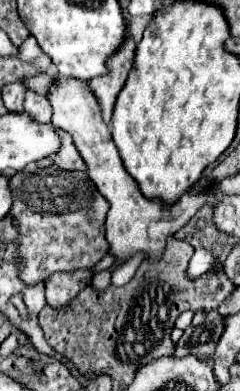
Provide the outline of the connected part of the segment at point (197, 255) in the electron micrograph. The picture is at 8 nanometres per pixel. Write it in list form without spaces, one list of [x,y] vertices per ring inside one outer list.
[[[198,248],[198,250],[194,250],[194,256],[192,256],[192,260],[190,260],[190,272],[188,272],[188,276],[192,276],[192,278],[196,278],[196,276],[202,276],[204,272],[208,272],[208,268],[212,266],[212,264],[216,264],[218,260],[216,260],[216,256],[212,256],[212,252],[206,252],[206,250],[202,250],[202,248]]]

